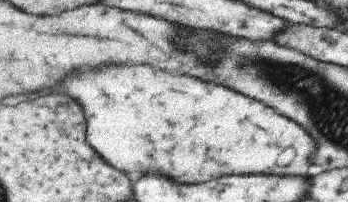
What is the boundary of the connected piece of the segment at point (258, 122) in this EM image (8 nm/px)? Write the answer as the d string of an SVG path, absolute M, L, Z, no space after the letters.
M104 65L104 69L98 67L90 71L74 71L54 89L66 89L70 97L82 103L87 119L90 119L87 129L90 145L118 171L136 171L142 176L162 173L176 183L183 184L209 182L230 175L308 177L317 171L312 157L318 151L318 142L301 123L223 85L206 83L189 75L168 73L150 65Z

